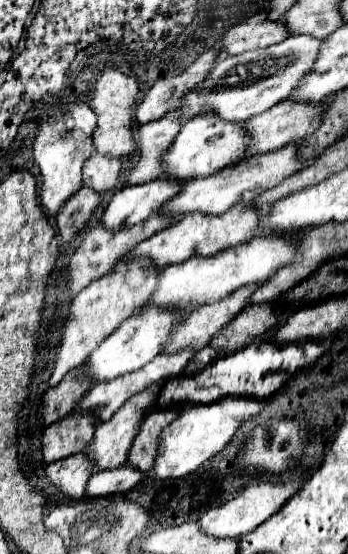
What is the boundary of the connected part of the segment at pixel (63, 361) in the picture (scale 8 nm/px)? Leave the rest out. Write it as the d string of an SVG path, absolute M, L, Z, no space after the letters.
M131 262L131 266L119 266L119 270L111 274L111 278L103 276L83 288L69 306L67 322L63 324L61 340L57 344L49 386L57 386L69 370L77 368L83 358L87 358L85 354L89 354L95 346L99 346L99 342L103 342L103 338L107 338L107 334L111 334L111 330L115 330L123 320L133 316L131 310L135 310L135 306L139 306L139 302L143 302L143 298L147 298L153 288L155 268L147 266L147 262Z

